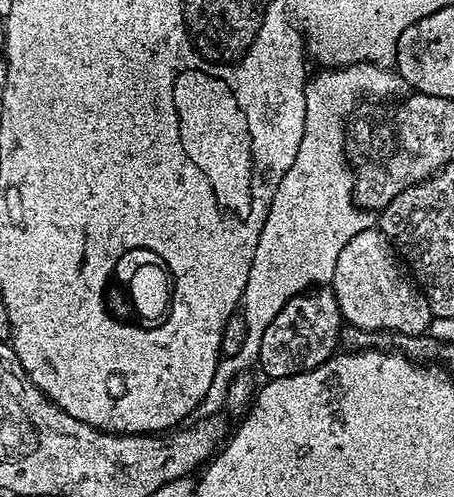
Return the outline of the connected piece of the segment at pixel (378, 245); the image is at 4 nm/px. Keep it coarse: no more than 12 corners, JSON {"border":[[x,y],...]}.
{"border":[[377,228],[341,248],[329,285],[344,323],[413,335],[426,296]]}

